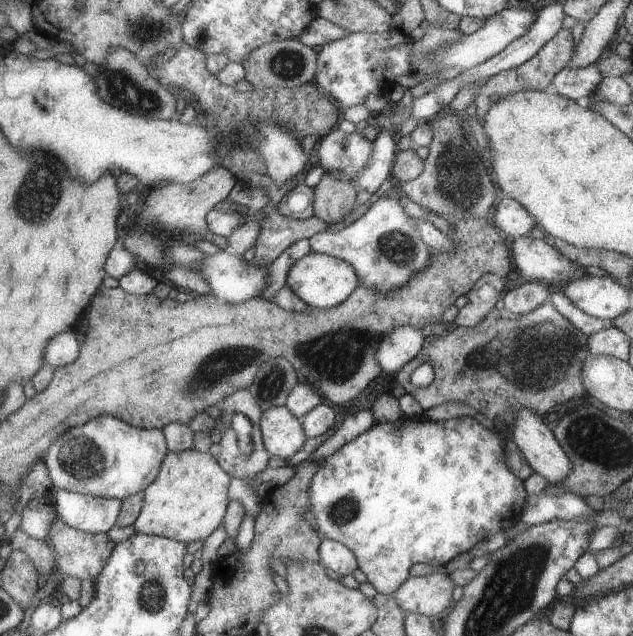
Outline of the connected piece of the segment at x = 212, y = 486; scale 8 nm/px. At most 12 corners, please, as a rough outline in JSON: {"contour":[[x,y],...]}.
{"contour":[[169,451],[137,533],[206,540],[226,517],[228,472]]}

